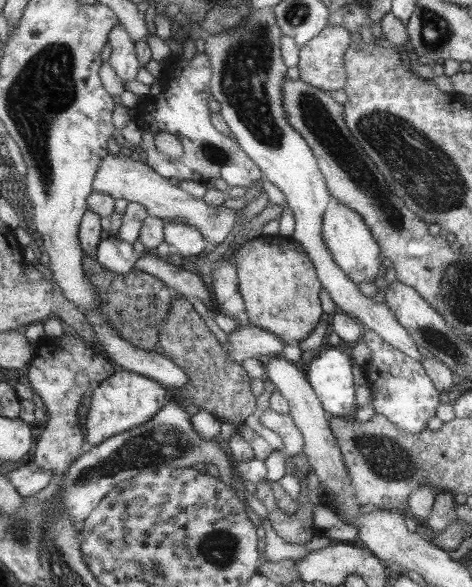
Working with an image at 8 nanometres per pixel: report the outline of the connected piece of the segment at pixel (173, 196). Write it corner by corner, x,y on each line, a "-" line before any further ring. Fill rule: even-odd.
122,154
104,157
97,168
96,177
92,181
92,191
97,191
113,199
125,199
142,205
149,216
158,217
163,221
183,219
187,225
194,227
207,243
219,245
223,243
231,228
238,223
238,210
224,207
223,204
212,206
202,198
195,199
190,193
179,186
169,183
168,178
161,177
156,171
139,161
131,160

